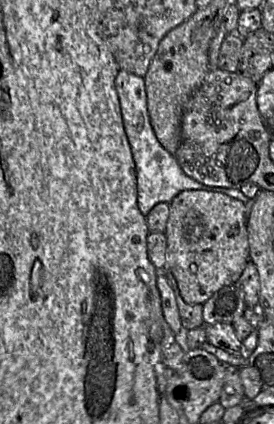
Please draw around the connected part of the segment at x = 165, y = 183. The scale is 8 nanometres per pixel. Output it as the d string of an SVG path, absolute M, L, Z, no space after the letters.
M120 69L115 79L115 89L118 95L121 116L127 135L137 174L137 203L141 213L146 216L158 203L170 203L183 190L206 190L224 193L244 202L246 216L249 217L254 199L246 197L240 189L204 185L187 176L176 159L158 141L150 123L147 110L147 94L144 78Z

